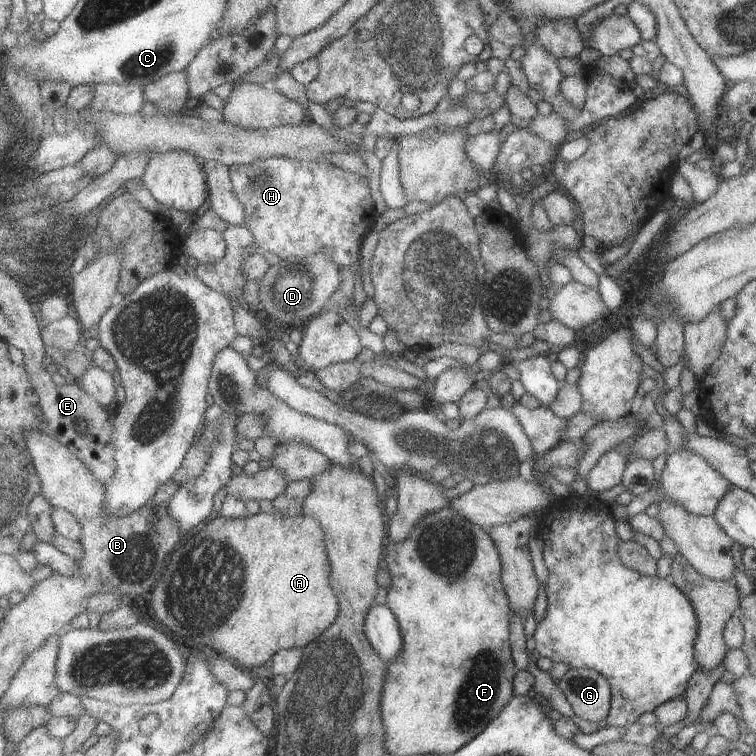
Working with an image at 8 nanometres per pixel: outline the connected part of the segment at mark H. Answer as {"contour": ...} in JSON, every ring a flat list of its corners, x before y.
{"contour":[[284,157,258,159,254,164,231,166,230,177,247,210,246,228,254,234,263,251,274,253,280,260,324,253,342,267,344,282,333,296,337,312,357,330,363,347,385,358,388,351,384,338,363,328,359,310,353,311,350,304,357,282,353,276,357,254,379,218,369,180,331,164,325,157,311,163]]}

